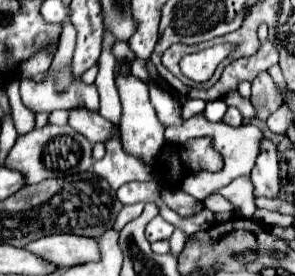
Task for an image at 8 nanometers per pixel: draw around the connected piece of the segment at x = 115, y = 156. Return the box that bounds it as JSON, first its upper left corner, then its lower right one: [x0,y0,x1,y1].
[94,139,158,189]

